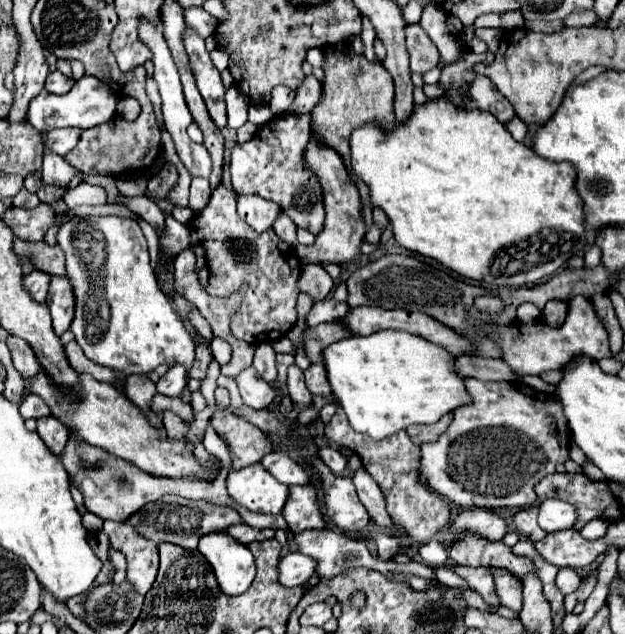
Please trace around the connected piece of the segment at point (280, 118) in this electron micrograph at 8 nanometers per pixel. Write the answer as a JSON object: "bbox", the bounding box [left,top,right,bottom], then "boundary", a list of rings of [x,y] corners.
{"bbox":[230,113,324,235],"boundary":[[[282,113],[276,115],[270,123],[266,123],[252,141],[248,143],[238,143],[232,149],[232,163],[230,163],[230,173],[232,173],[232,185],[238,195],[258,195],[262,199],[274,201],[282,205],[282,211],[302,229],[318,235],[324,225],[324,205],[322,205],[322,189],[318,187],[318,179],[308,173],[304,167],[304,149],[310,141],[312,127],[310,127],[310,115],[296,115],[296,113]]]}

